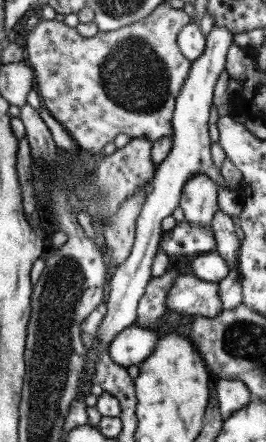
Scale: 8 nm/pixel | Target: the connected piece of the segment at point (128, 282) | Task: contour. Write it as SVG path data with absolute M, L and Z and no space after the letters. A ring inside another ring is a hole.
M213 27L205 37L205 46L202 53L191 61L189 72L184 83L180 86L175 99L175 106L171 116L172 146L168 156L162 163L155 166L155 173L151 179L150 191L144 197L144 204L135 219L135 236L128 257L118 267L113 268L108 279L108 299L105 301L105 314L97 327L97 341L101 345L108 345L120 330L133 323L136 319L138 300L150 281L150 265L159 239L162 236L160 220L170 216L175 208L179 207L179 196L182 193L182 184L192 175L202 173L214 184L228 189L228 184L220 177L219 169L214 167L210 159L211 142L208 136L208 115L212 101L212 88L218 75L224 72L225 55L232 41L232 34L223 27Z

